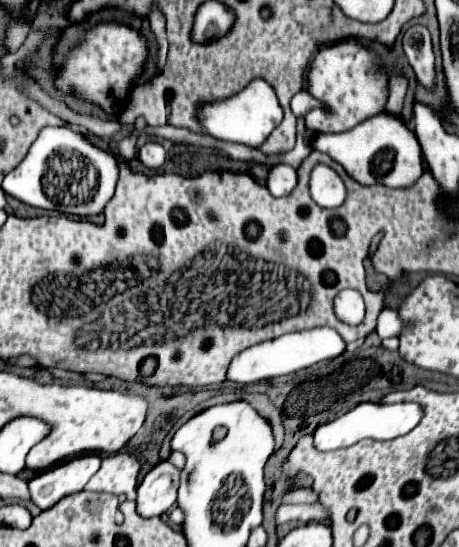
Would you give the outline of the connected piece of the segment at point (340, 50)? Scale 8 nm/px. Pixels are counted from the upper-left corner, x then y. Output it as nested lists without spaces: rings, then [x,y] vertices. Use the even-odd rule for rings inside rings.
[[[347,39],[323,47],[315,55],[309,69],[307,91],[325,105],[305,115],[307,129],[315,133],[341,133],[383,111],[387,99],[387,75],[369,49],[359,45],[355,39]]]

